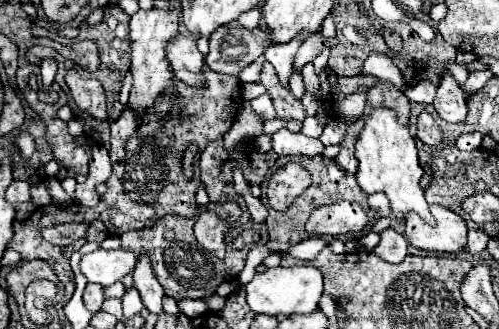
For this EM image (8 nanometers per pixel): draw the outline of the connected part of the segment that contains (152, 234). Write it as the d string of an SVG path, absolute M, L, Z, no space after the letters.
M169 214L167 218L161 218L155 222L155 226L151 228L143 228L143 230L135 230L135 232L125 232L121 234L121 246L125 250L135 252L137 256L147 252L151 258L151 266L155 270L155 276L159 280L159 284L163 286L165 294L175 298L175 300L183 300L183 298L205 298L211 296L219 284L223 284L227 278L235 280L239 276L239 272L245 266L247 260L247 250L249 248L241 248L235 250L229 244L229 252L225 256L225 260L215 258L213 254L209 254L207 250L203 250L193 234L193 224L195 224L197 216L193 218L181 218L175 214Z

